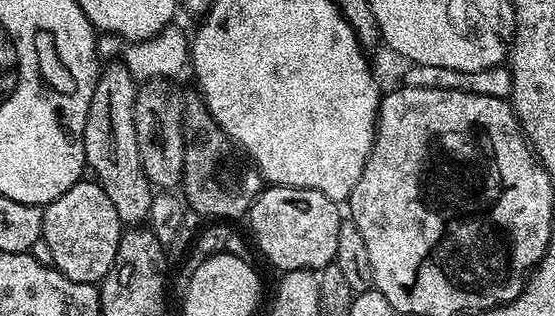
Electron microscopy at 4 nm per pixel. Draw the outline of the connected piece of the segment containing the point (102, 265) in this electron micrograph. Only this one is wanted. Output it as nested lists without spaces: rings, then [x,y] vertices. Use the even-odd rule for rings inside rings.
[[[79,180],[75,186],[68,188],[64,196],[60,196],[54,202],[50,202],[42,212],[42,237],[41,241],[46,242],[46,250],[50,253],[49,261],[54,269],[59,270],[68,280],[77,282],[101,283],[102,277],[112,268],[112,260],[116,260],[116,248],[120,244],[124,233],[124,225],[116,214],[115,205],[108,200],[97,181]]]

